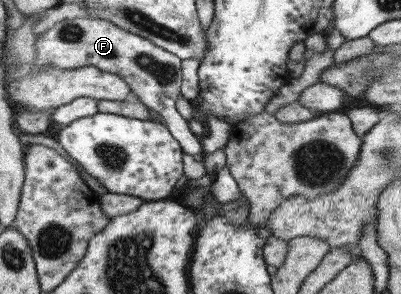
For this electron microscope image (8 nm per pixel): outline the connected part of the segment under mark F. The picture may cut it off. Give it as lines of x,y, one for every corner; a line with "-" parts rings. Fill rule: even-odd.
67,18
38,35
32,73
45,67
74,69
80,66
95,67
124,80
133,99
160,116
165,129
179,144
182,153
191,156
202,153
202,146
190,132
188,122
175,109
175,100
179,98
182,81
180,58
155,46
146,38
99,19

